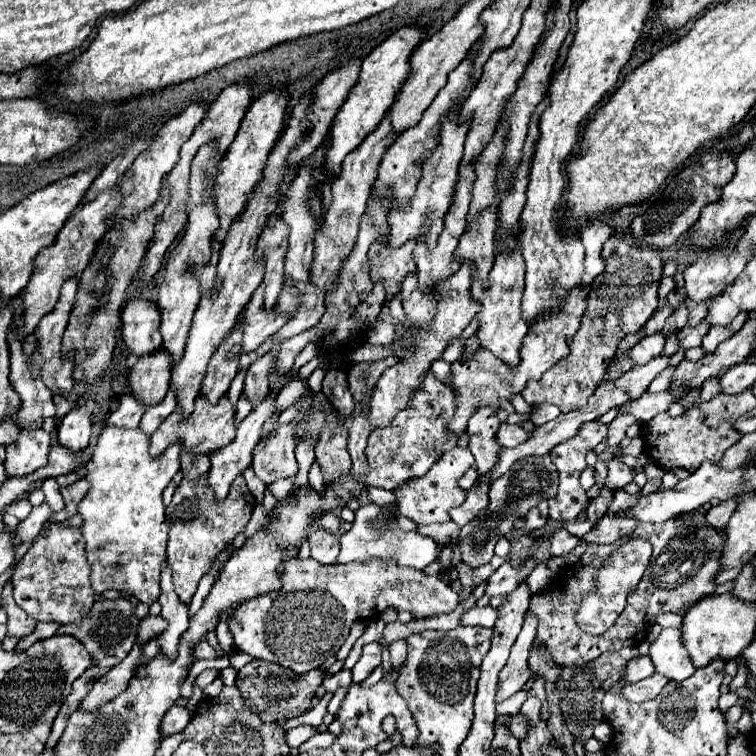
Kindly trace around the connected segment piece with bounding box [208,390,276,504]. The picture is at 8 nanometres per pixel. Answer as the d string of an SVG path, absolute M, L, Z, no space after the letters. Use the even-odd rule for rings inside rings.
M272 390L270 396L268 396L266 400L262 400L262 404L256 406L256 408L250 412L250 416L248 416L242 424L238 424L238 428L236 428L236 438L234 438L226 448L220 448L220 450L216 450L216 452L210 454L212 468L210 468L210 472L208 472L208 486L210 486L210 490L214 492L216 504L218 504L220 500L226 500L228 490L230 490L230 484L234 482L234 478L236 478L238 474L242 474L242 472L252 464L252 450L254 450L254 446L256 446L258 440L260 440L262 424L276 412L276 404L274 404L274 402L276 402L276 390Z

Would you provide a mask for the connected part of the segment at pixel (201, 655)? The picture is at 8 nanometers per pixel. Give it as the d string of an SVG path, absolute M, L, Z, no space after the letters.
M207 641L200 642L195 648L194 653L197 660L218 658L217 652Z

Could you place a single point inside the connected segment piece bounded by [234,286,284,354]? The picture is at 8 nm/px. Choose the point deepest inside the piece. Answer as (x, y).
(257, 325)

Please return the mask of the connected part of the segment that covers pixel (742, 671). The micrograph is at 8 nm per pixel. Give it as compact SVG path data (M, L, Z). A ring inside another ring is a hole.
M740 654L736 660L738 660L738 674L736 674L736 676L734 676L734 680L730 682L730 690L736 690L736 688L746 686L746 664L744 664L742 654Z

